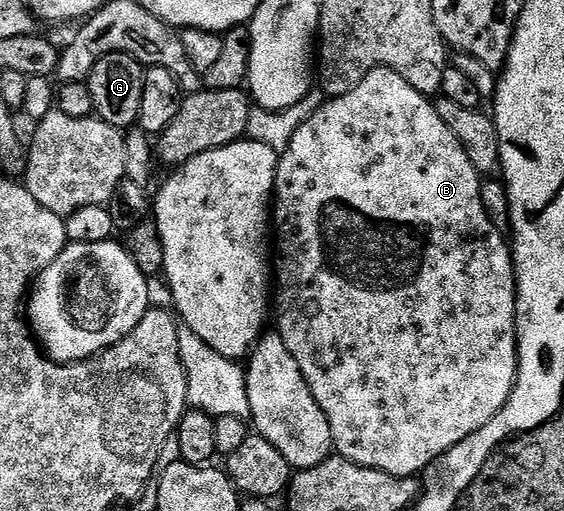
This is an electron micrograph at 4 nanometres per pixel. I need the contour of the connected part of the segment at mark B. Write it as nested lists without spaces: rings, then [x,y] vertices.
[[[373,68],[360,82],[351,85],[347,90],[341,92],[339,96],[325,99],[321,108],[298,126],[298,130],[291,138],[286,150],[279,153],[276,166],[276,187],[274,189],[274,211],[270,216],[271,223],[274,225],[274,248],[276,244],[276,248],[280,251],[281,256],[281,260],[277,264],[275,261],[274,264],[274,316],[276,312],[276,324],[280,327],[278,340],[279,343],[286,346],[286,350],[298,362],[298,366],[304,375],[304,381],[310,386],[318,406],[326,414],[326,418],[330,422],[330,434],[332,435],[335,451],[343,456],[345,460],[354,462],[363,468],[373,468],[379,472],[385,472],[391,476],[416,476],[413,468],[416,468],[421,473],[421,465],[426,460],[430,460],[429,457],[433,456],[433,453],[439,452],[441,448],[446,448],[448,444],[456,448],[453,440],[459,442],[460,445],[462,444],[460,441],[460,436],[464,437],[462,432],[476,426],[476,419],[472,418],[472,416],[482,413],[492,414],[492,409],[496,410],[497,403],[507,401],[510,395],[518,371],[516,278],[512,263],[512,249],[505,233],[494,226],[494,222],[488,216],[486,209],[484,209],[482,194],[480,193],[481,183],[482,177],[480,173],[477,172],[476,167],[470,162],[470,158],[466,158],[466,150],[460,145],[458,138],[450,130],[450,126],[446,126],[446,122],[442,122],[435,103],[429,97],[422,95],[418,90],[414,90],[414,86],[410,86],[410,82],[406,82],[406,78],[402,78],[402,74],[398,74],[389,68]]]

